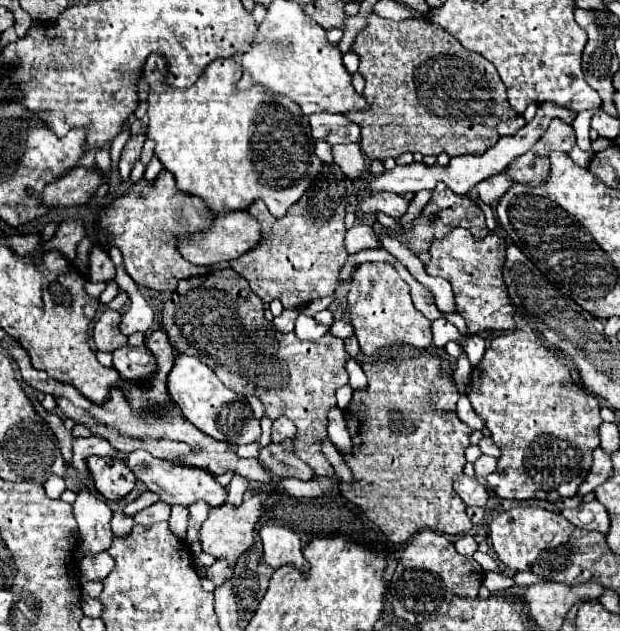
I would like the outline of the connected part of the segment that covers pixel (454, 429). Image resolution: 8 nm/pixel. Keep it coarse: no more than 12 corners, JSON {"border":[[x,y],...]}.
{"border":[[440,356],[364,360],[340,492],[394,544],[474,526]]}

